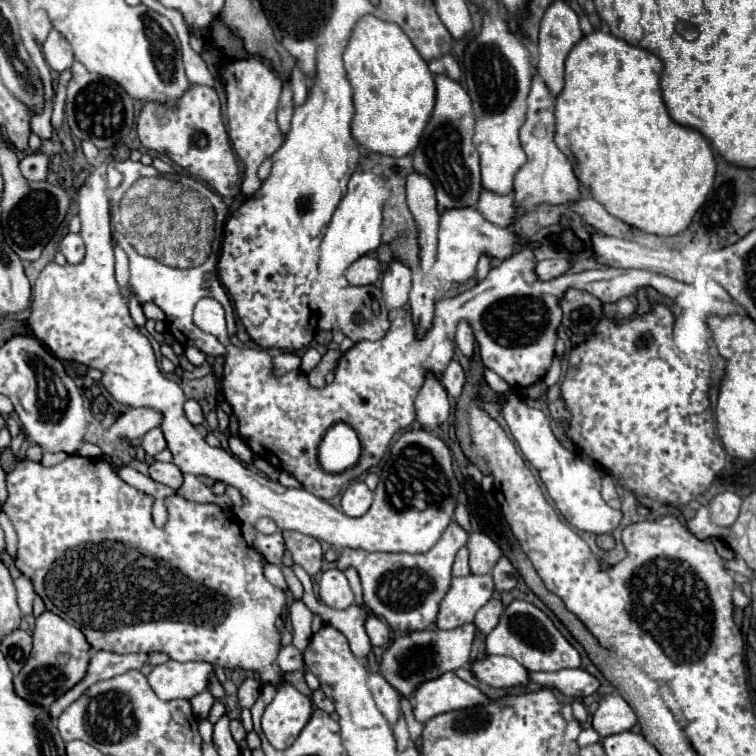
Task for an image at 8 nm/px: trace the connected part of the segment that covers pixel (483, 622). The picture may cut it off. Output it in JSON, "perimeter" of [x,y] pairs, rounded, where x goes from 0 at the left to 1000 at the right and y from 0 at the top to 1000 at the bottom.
{"perimeter":[[[651,791],[646,799],[640,799],[640,802],[632,807],[630,817],[627,817],[630,831],[632,831],[638,839],[646,839],[648,833],[653,833],[656,825],[659,825],[659,820],[661,820],[664,804],[667,804],[667,799],[664,799],[659,791]]]}

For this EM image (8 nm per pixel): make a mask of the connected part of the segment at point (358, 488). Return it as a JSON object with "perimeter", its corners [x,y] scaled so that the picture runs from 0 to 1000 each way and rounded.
{"perimeter":[[[471,635],[466,638],[458,651],[452,653],[452,677],[458,683],[479,683],[487,677],[492,667],[492,651],[487,648],[487,643],[479,638],[479,635]]]}

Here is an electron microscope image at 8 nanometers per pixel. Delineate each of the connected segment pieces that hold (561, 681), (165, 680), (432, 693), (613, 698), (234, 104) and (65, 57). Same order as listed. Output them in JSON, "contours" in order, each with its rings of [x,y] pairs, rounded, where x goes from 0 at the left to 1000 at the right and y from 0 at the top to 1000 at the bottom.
{"contours":[[[[772,884],[759,886],[738,886],[738,889],[698,889],[701,899],[722,907],[722,910],[738,910],[743,918],[757,923],[775,923],[786,918],[794,907],[791,897],[775,889]]],[[[222,873],[220,878],[204,881],[196,892],[196,902],[212,926],[230,923],[254,923],[275,910],[275,894],[280,889],[275,876],[233,876]]],[[[590,889],[574,899],[558,902],[545,918],[548,950],[558,958],[585,942],[622,937],[643,929],[646,923],[630,907],[608,899],[601,889]]],[[[817,915],[802,918],[791,929],[791,939],[786,942],[786,950],[783,950],[783,960],[796,976],[807,971],[828,968],[839,958],[841,958],[841,944]]],[[[327,77],[321,79],[295,79],[294,103],[299,108],[299,167],[310,201],[323,217],[323,238],[320,257],[331,259],[344,249],[344,238],[339,233],[341,220],[357,209],[373,193],[373,177],[365,164],[365,143],[373,119],[373,106],[362,93],[357,93],[347,79]]],[[[69,40],[61,50],[61,56],[56,58],[56,71],[63,82],[63,87],[74,95],[85,95],[95,87],[98,82],[98,71],[95,71],[95,63],[90,58],[90,53],[77,42],[77,40]]]]}

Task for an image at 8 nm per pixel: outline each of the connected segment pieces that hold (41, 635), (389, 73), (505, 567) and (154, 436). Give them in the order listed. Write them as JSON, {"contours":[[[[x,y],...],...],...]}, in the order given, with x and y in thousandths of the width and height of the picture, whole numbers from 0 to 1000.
{"contours":[[[[58,810],[56,815],[48,817],[48,831],[42,841],[45,854],[26,892],[19,894],[19,913],[34,929],[63,937],[74,923],[79,923],[85,915],[90,915],[98,905],[103,905],[111,897],[119,857],[116,849],[111,847],[111,839],[101,828],[90,825],[87,820],[79,820],[79,815],[69,810]]],[[[492,19],[479,21],[455,63],[455,90],[458,101],[463,106],[463,114],[468,119],[468,159],[466,159],[466,180],[489,201],[503,201],[511,206],[537,206],[542,204],[558,180],[558,172],[571,151],[574,143],[574,98],[566,93],[563,82],[553,71],[553,66],[545,61],[540,48],[532,42],[526,32],[508,29]]],[[[664,735],[656,743],[656,749],[651,751],[651,762],[653,762],[653,772],[656,772],[659,783],[677,780],[685,772],[685,765],[688,765],[685,754],[677,749],[677,743],[669,735]]],[[[204,566],[204,569],[198,569],[196,574],[190,574],[190,579],[188,579],[188,593],[193,595],[196,603],[206,603],[209,598],[214,598],[214,595],[220,593],[220,579],[217,579],[214,569],[212,569],[212,566]]]]}

